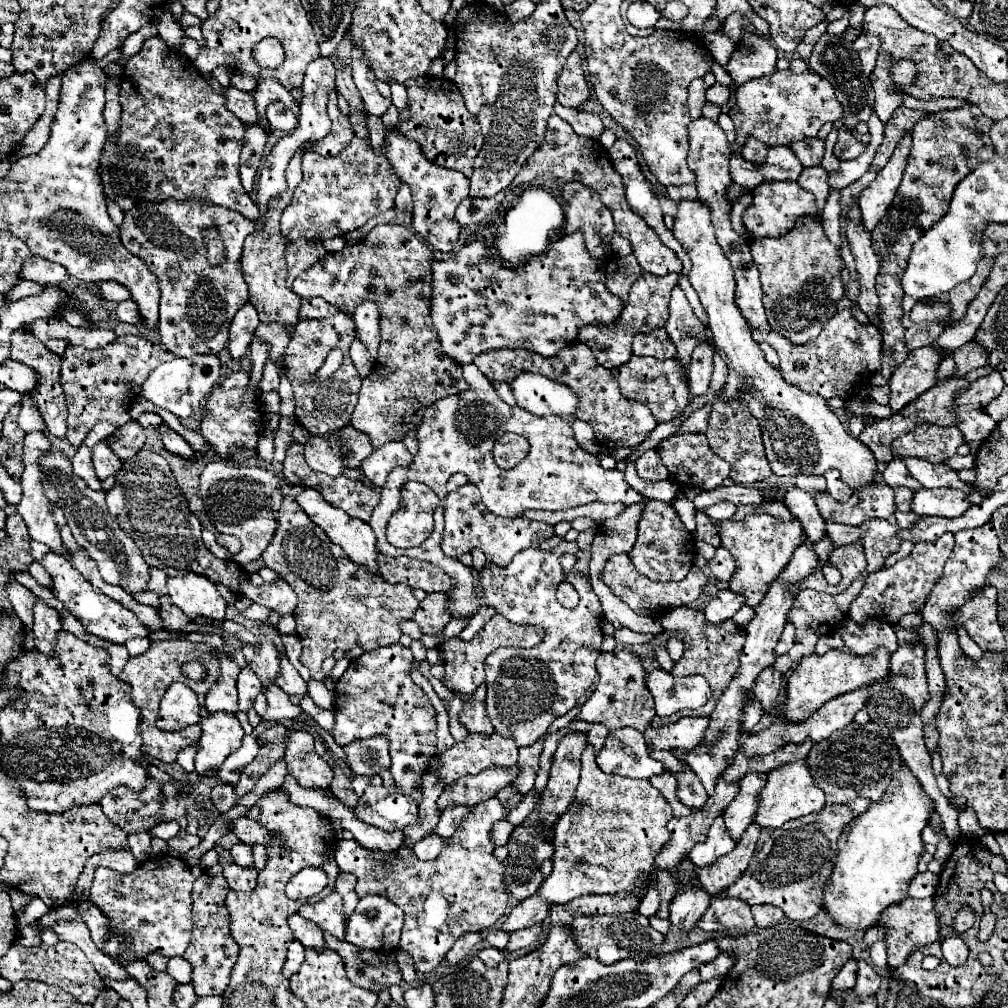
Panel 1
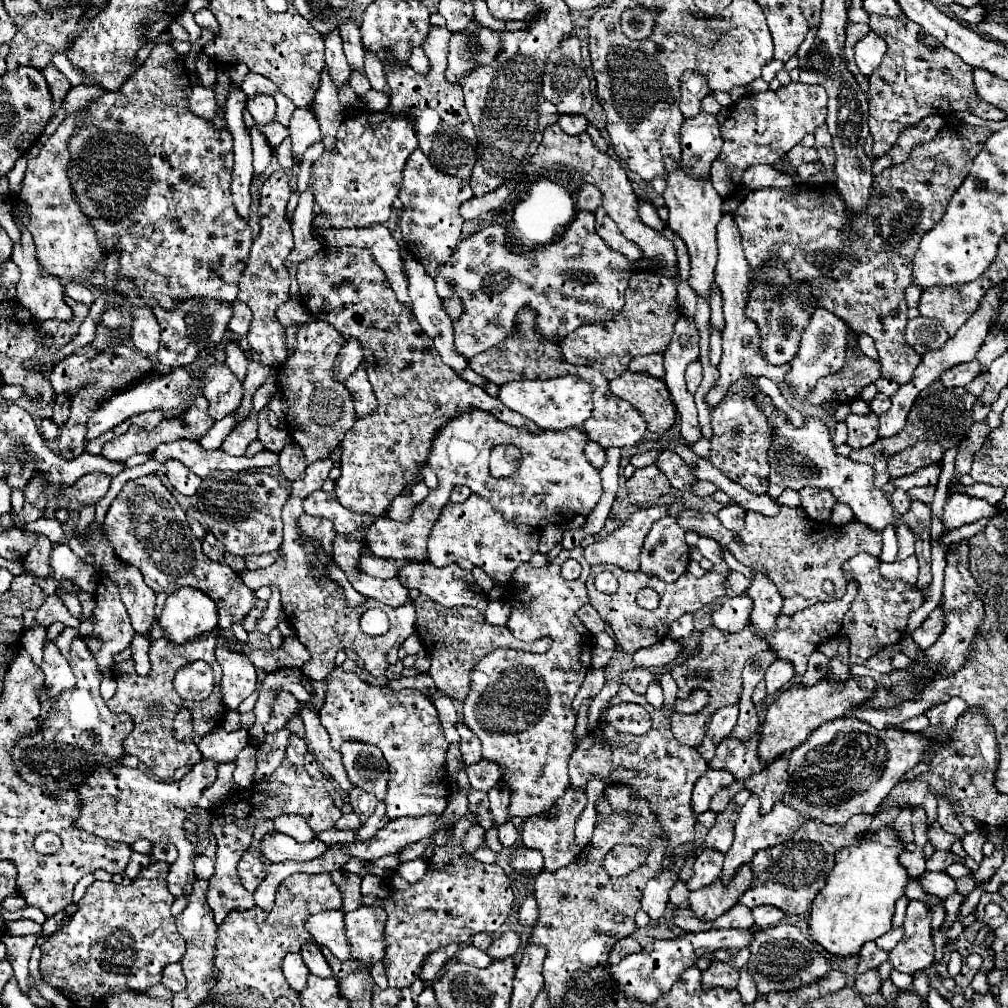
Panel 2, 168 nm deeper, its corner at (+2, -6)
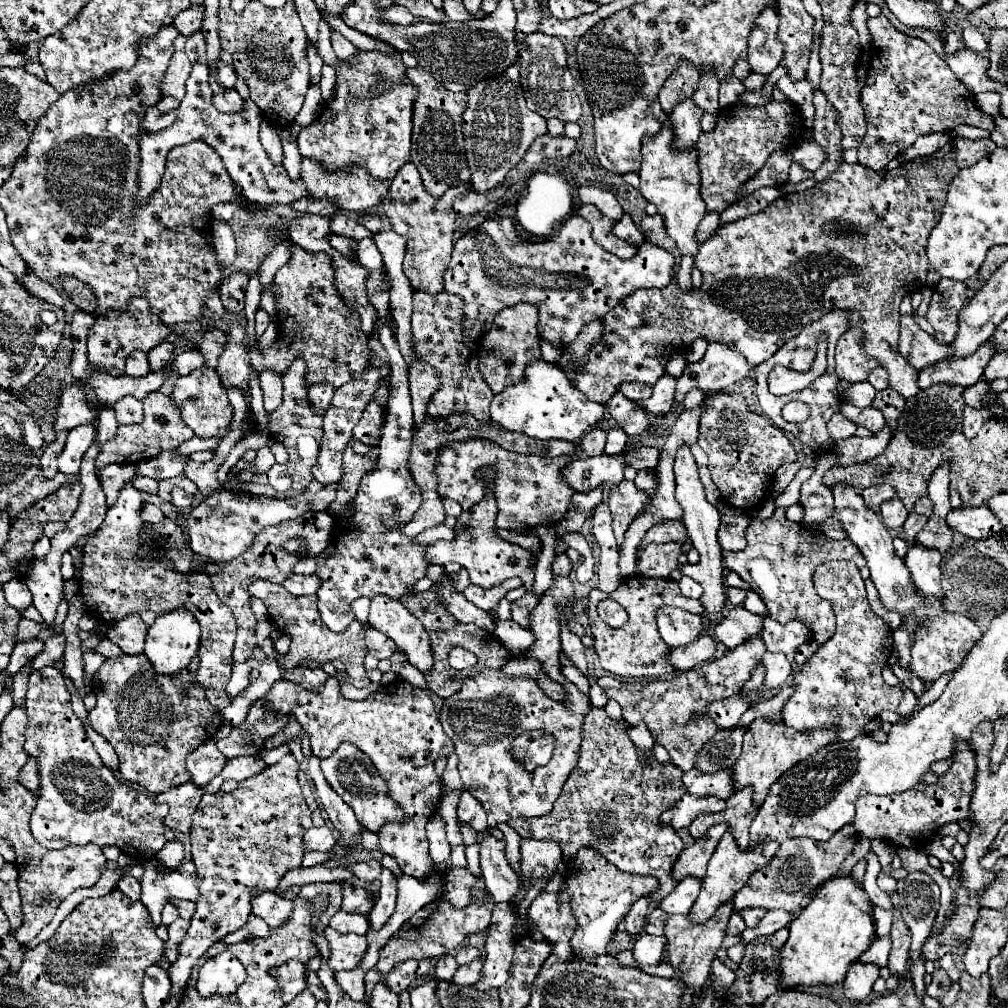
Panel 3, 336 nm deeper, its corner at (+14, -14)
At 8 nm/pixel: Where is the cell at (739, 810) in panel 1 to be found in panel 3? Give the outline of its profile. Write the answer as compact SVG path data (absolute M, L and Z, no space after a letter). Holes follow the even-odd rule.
M712 826L704 838L700 838L690 848L686 848L678 856L678 860L674 862L672 878L676 882L684 880L686 876L704 878L704 874L706 874L706 862L710 860L712 852L716 850L716 846L718 846L720 838L724 836L724 832L726 832L726 826Z

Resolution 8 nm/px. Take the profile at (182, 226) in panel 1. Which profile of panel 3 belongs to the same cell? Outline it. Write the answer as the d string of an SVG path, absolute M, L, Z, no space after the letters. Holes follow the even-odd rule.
M160 342L154 350L148 352L148 362L150 362L150 370L152 372L158 372L162 368L168 366L168 362L172 360L172 352L174 352L174 346L170 342Z

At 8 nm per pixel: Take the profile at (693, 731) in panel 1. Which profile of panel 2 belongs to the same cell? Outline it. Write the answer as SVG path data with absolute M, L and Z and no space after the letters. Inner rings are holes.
M736 704L716 710L710 718L710 724L708 724L704 736L712 738L716 744L722 742L726 736L730 736L732 728L736 726L736 718L738 718L738 706Z

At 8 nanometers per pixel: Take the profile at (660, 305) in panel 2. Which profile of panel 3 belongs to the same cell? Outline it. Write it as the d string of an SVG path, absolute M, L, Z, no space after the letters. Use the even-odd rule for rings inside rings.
M952 138L942 150L938 150L936 154L930 154L930 156L922 156L922 158L914 158L910 162L906 162L904 166L896 168L896 170L882 170L882 172L874 172L870 168L864 168L860 164L846 164L842 162L838 166L836 172L828 174L828 178L820 184L816 184L814 188L810 190L804 190L804 192L794 192L794 194L782 194L780 198L776 198L770 206L766 206L762 212L758 214L752 214L752 216L746 216L742 220L736 220L732 224L726 224L722 226L710 240L706 240L700 250L698 250L698 256L696 256L696 268L700 268L702 272L702 286L700 288L692 288L690 292L684 292L676 282L672 282L670 286L662 288L662 290L636 290L634 294L630 294L630 298L624 298L614 310L610 310L610 314L606 314L604 322L606 322L606 334L602 336L602 342L598 342L598 346L594 346L594 350L590 350L590 354L586 356L586 364L580 368L578 376L576 376L576 388L586 396L590 398L592 402L598 402L598 404L606 404L612 394L624 384L624 382L642 382L642 384L648 384L648 386L654 386L654 382L664 374L664 368L668 364L668 360L674 356L674 354L684 354L688 352L688 348L692 346L692 342L696 338L704 338L708 344L710 342L720 342L720 344L726 344L730 346L732 350L740 352L746 362L750 366L758 366L762 364L764 360L768 360L776 350L780 350L788 340L796 338L804 326L812 324L814 320L818 320L822 314L830 312L830 310L836 310L836 308L844 308L848 310L850 314L850 326L858 326L860 330L864 330L864 342L862 342L862 350L866 350L866 354L874 356L880 366L884 366L890 374L890 388L896 390L898 394L902 394L904 398L910 398L910 396L916 396L918 394L918 372L898 354L898 318L900 318L900 312L898 312L898 306L900 306L900 300L914 288L918 290L920 286L926 284L926 274L930 272L930 262L926 258L926 242L928 242L928 236L930 236L930 230L938 224L938 218L942 214L942 208L944 208L944 202L946 202L946 194L948 194L948 186L950 186L950 178L954 178L954 174L958 174L958 170L962 170L964 166L970 166L970 164L976 164L980 158L988 156L992 150L994 150L994 142L990 138L986 140L968 140L968 138ZM826 218L846 218L846 222L854 222L854 226L858 226L858 230L866 230L866 238L862 238L862 242L854 242L854 238L826 238L822 234L822 222L826 222Z

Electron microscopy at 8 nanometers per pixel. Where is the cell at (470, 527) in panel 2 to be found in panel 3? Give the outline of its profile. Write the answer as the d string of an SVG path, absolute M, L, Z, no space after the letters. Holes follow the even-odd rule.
M481 468L478 474L481 475L488 486L486 498L478 506L474 506L474 508L470 508L470 510L466 510L466 512L462 512L458 516L458 522L454 526L454 532L456 532L454 540L450 540L450 542L440 540L440 542L428 546L428 560L432 564L440 564L440 566L444 566L448 562L458 562L462 568L468 570L472 584L476 584L480 588L492 588L492 586L502 584L508 578L518 576L522 580L522 586L526 588L526 594L518 600L518 603L512 603L511 618L520 624L524 630L530 630L530 624L528 624L530 614L538 606L538 600L540 600L540 596L532 592L534 590L532 588L534 586L534 572L530 572L532 552L528 552L528 550L524 550L524 548L520 548L516 544L510 544L510 542L502 540L500 536L496 536L496 532L494 532L494 528L496 528L496 522L494 522L494 518L496 518L496 502L494 502L492 492L495 472L492 468Z

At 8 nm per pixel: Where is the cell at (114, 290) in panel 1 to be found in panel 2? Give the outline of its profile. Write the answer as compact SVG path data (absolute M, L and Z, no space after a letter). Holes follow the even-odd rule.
M70 282L70 284L66 284L64 290L66 290L66 296L74 298L76 302L82 302L86 306L92 306L92 302L94 302L92 290L86 284L82 284L82 282Z

